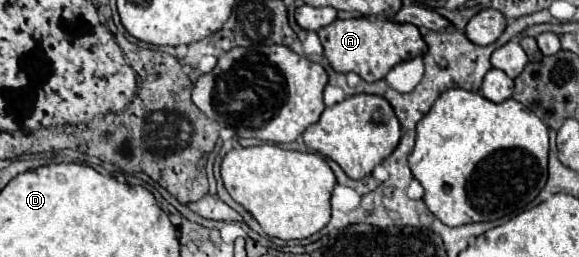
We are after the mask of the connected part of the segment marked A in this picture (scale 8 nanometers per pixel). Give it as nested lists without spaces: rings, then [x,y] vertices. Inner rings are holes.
[[[336,19],[322,27],[318,37],[324,47],[324,57],[338,73],[358,73],[364,81],[378,81],[398,63],[420,57],[426,53],[426,43],[414,25],[402,25],[394,21],[368,21],[368,19]]]

